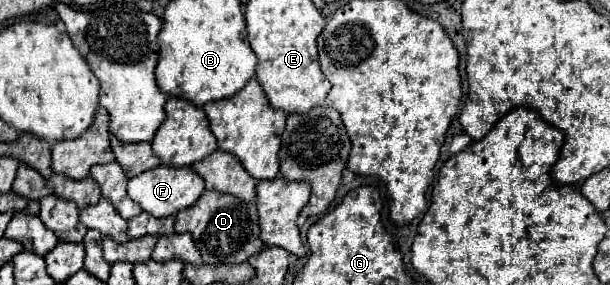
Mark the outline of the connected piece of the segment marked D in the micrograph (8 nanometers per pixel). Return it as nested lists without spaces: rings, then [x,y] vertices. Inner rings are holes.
[[[204,191],[200,199],[176,215],[176,233],[192,233],[204,263],[244,263],[264,249],[258,229],[256,203],[244,203],[228,193]]]

